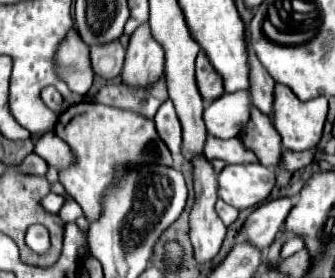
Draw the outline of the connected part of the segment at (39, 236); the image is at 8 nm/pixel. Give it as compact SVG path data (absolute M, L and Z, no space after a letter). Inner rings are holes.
M33 224L29 230L27 230L27 236L25 236L25 242L27 246L35 252L35 254L44 255L50 248L50 239L48 239L48 231L41 224Z

